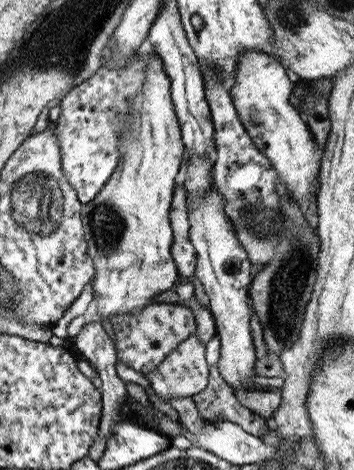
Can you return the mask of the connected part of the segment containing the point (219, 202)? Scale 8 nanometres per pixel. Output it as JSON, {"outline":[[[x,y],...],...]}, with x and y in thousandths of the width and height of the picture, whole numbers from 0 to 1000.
{"outline":[[[602,391],[571,428],[551,423],[525,434],[537,477],[534,511],[556,545],[545,591],[568,600],[579,615],[573,638],[602,670],[610,713],[624,726],[619,791],[658,830],[698,832],[681,809],[729,800],[718,789],[723,753],[706,698],[712,660],[703,651],[703,615],[715,596],[712,562],[664,498],[655,472],[636,455],[636,428],[627,421],[630,415]]]}

